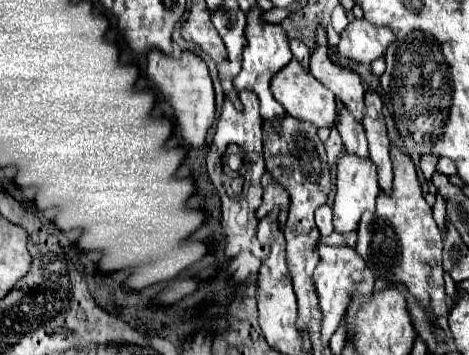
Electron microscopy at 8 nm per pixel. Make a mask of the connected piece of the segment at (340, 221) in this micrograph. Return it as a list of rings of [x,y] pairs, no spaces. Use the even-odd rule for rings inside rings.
[[[343,152],[337,160],[337,194],[333,204],[333,224],[337,232],[351,232],[357,228],[359,218],[365,210],[375,210],[375,200],[379,194],[377,184],[377,166],[369,158],[359,158],[357,154]]]

